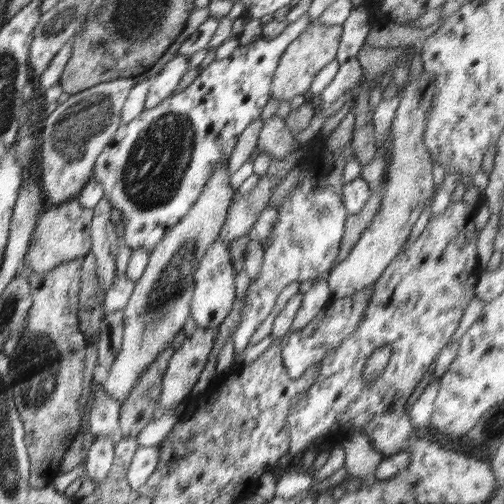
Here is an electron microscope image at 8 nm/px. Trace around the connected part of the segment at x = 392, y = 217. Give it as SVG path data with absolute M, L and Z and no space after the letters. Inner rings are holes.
M425 70L419 78L414 79L408 74L408 81L402 90L394 121L391 125L392 154L390 165L386 167L386 182L382 202L372 220L372 224L360 236L358 242L352 247L348 256L334 266L326 275L332 300L346 299L352 293L375 283L384 269L395 259L403 244L425 211L426 205L435 195L436 187L432 179L433 161L424 145L424 131L428 126L428 116L432 112L436 98L436 77Z

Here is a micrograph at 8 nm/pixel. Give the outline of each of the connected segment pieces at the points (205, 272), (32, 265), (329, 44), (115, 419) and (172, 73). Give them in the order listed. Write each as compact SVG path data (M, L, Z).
M218 237L202 257L199 267L195 270L194 290L190 305L190 316L200 328L217 330L224 319L229 315L236 298L234 287L235 270L229 251L229 243L222 237Z
M76 198L66 203L46 207L31 236L29 249L24 258L24 272L43 274L58 267L59 264L70 263L75 258L84 258L91 250L93 216L94 210L82 208Z
M318 20L310 23L306 30L286 47L281 56L271 82L271 98L292 101L295 96L308 94L316 74L336 58L342 33L342 25L320 24Z
M99 382L99 387L94 391L95 396L88 418L88 430L93 435L111 436L114 442L120 440L121 430L119 429L119 410L121 403L105 394L103 382Z
M176 55L172 57L164 66L158 75L152 78L152 84L148 92L144 110L150 110L166 100L178 86L180 79L191 68L189 67L188 55Z

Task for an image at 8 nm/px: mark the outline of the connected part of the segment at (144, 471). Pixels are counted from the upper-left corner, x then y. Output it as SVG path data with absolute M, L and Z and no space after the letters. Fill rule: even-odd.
M159 445L139 446L131 460L127 479L131 488L131 500L136 500L137 490L142 488L156 470L159 461Z

